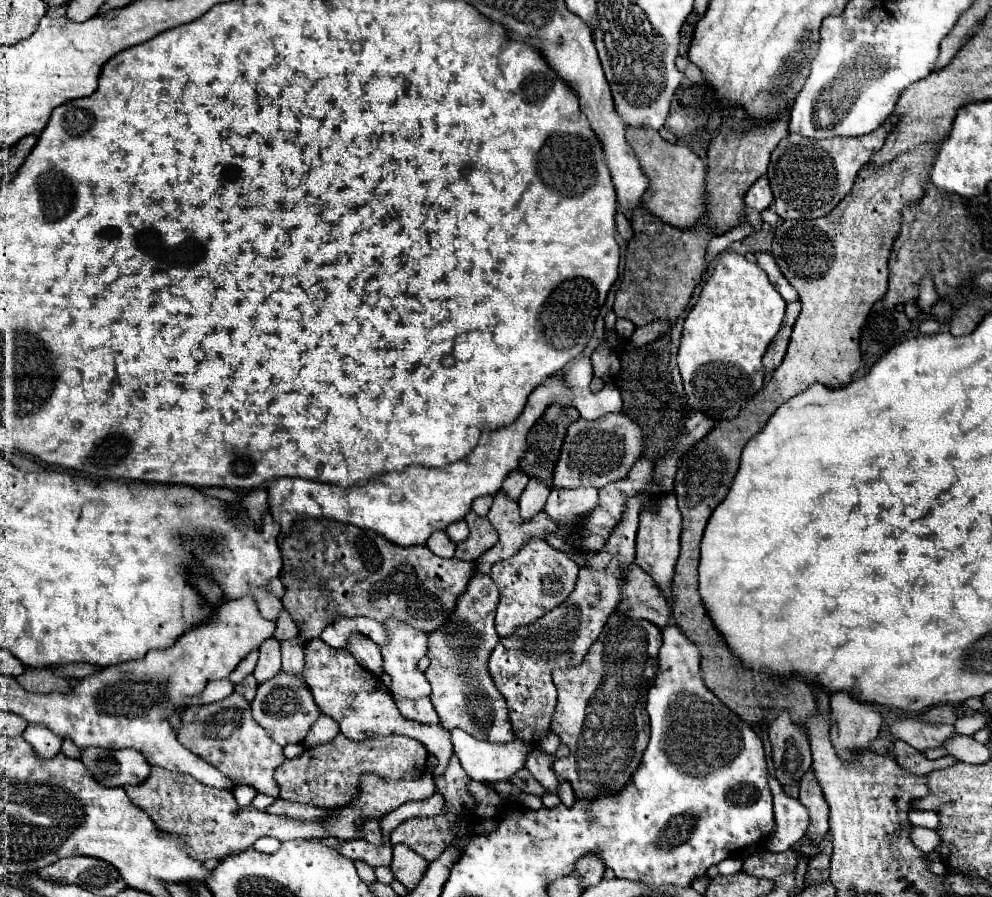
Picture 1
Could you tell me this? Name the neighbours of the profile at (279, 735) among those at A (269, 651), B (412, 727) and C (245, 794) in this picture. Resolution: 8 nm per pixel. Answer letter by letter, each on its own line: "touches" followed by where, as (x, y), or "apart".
A: touches (270, 678)
B: touches (313, 697)
C: apart

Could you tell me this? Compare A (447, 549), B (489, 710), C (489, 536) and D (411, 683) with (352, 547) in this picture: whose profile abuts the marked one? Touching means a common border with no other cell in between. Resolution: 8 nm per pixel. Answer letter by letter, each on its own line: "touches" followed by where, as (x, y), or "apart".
A: touches (437, 555)
B: touches (456, 604)
C: touches (464, 559)
D: touches (406, 623)

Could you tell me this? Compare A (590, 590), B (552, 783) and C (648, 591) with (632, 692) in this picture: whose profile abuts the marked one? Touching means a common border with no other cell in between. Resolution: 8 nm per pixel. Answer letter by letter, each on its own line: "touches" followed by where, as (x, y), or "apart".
A: touches (570, 666)
B: touches (554, 771)
C: touches (639, 618)

